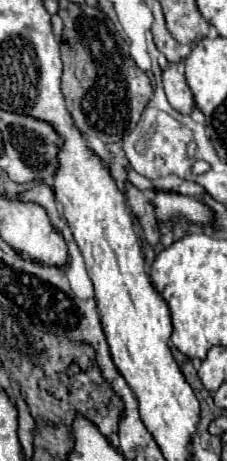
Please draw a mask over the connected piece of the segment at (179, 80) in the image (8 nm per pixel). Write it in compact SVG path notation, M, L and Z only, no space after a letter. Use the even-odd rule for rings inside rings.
M168 63L168 67L162 71L162 85L166 91L166 97L170 105L180 113L190 113L194 105L194 97L190 87L186 85L186 79L178 73L178 67L174 63Z

